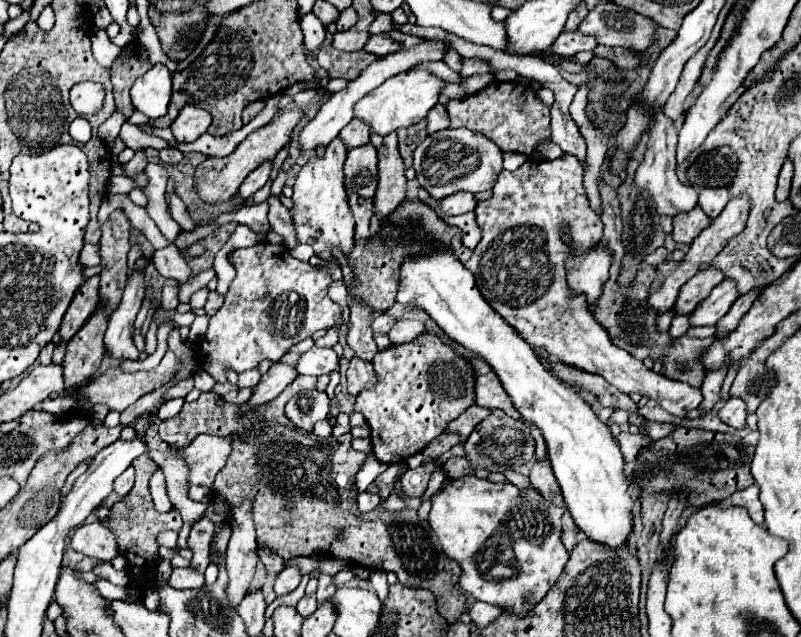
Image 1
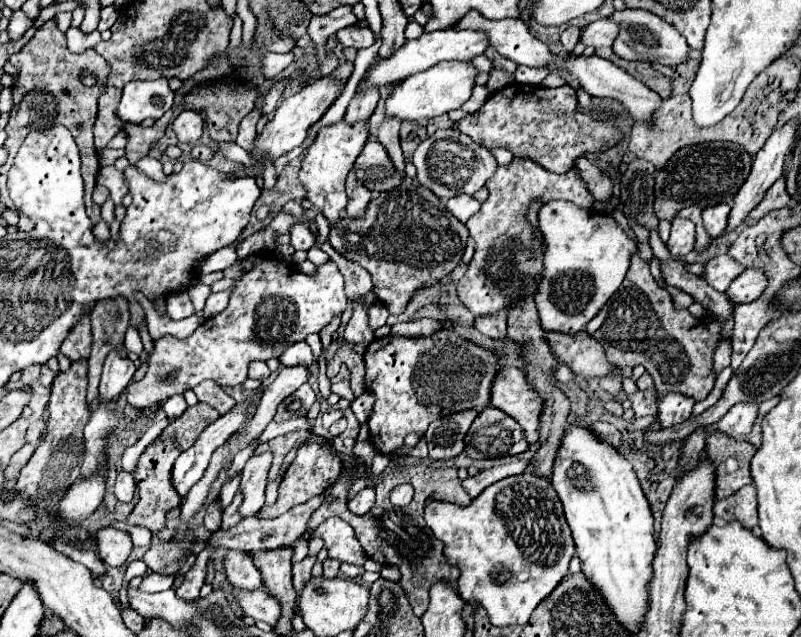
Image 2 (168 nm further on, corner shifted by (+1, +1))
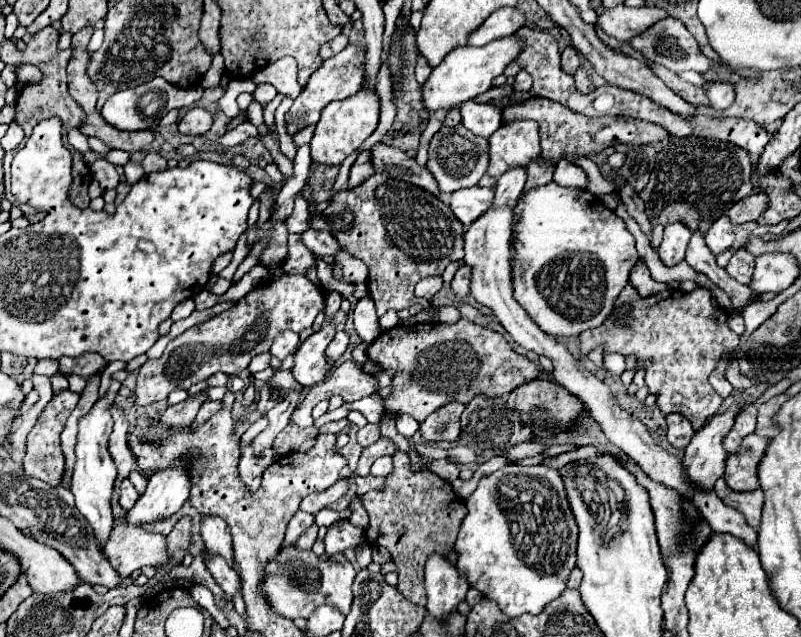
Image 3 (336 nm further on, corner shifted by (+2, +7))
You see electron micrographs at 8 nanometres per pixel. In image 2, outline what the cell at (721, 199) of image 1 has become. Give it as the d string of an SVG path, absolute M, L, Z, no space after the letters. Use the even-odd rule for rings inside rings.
M723 203L723 205L715 205L715 207L707 207L703 211L703 223L707 233L713 239L719 239L725 235L725 227L727 227L727 219L731 213L731 205Z

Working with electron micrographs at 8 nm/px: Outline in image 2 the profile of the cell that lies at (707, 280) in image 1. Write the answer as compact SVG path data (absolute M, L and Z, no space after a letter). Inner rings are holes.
M717 255L715 259L711 259L705 267L705 275L703 279L707 279L707 283L711 287L715 287L717 291L727 291L731 281L735 281L735 277L739 277L745 271L745 267L735 261L729 255Z

